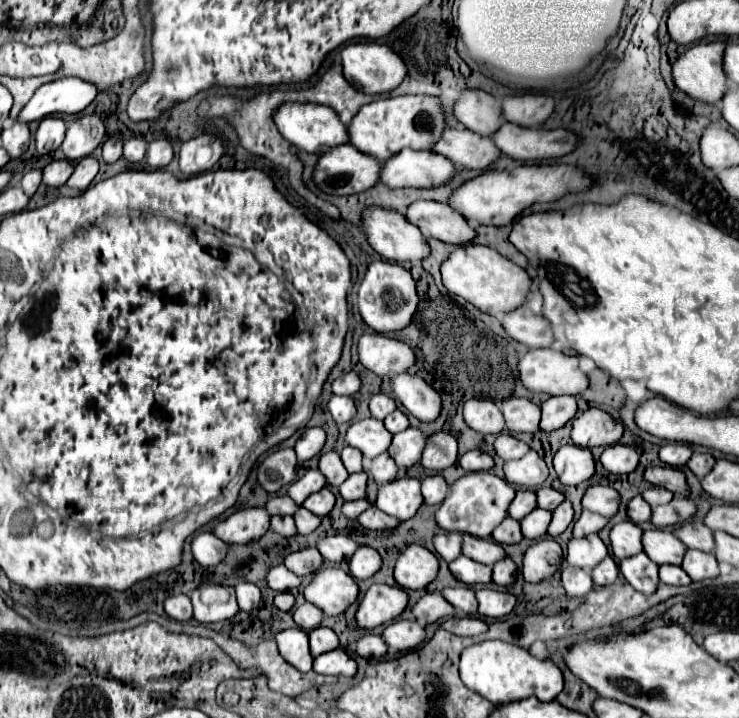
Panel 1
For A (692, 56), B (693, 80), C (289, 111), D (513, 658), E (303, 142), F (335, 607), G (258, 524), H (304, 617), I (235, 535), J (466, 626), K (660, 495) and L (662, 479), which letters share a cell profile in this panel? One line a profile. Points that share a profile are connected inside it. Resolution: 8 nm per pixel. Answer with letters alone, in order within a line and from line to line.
A B
C E
D
F
G I
H
J
K
L

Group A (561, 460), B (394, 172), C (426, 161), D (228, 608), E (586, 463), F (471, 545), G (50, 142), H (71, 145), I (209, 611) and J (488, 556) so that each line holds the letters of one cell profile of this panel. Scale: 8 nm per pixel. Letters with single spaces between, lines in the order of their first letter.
A E
B C
D I
F J
G
H

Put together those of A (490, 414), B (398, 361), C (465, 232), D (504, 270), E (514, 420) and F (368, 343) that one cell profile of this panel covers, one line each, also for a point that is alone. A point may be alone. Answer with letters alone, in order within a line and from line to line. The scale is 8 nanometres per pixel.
A
B F
C
D
E

